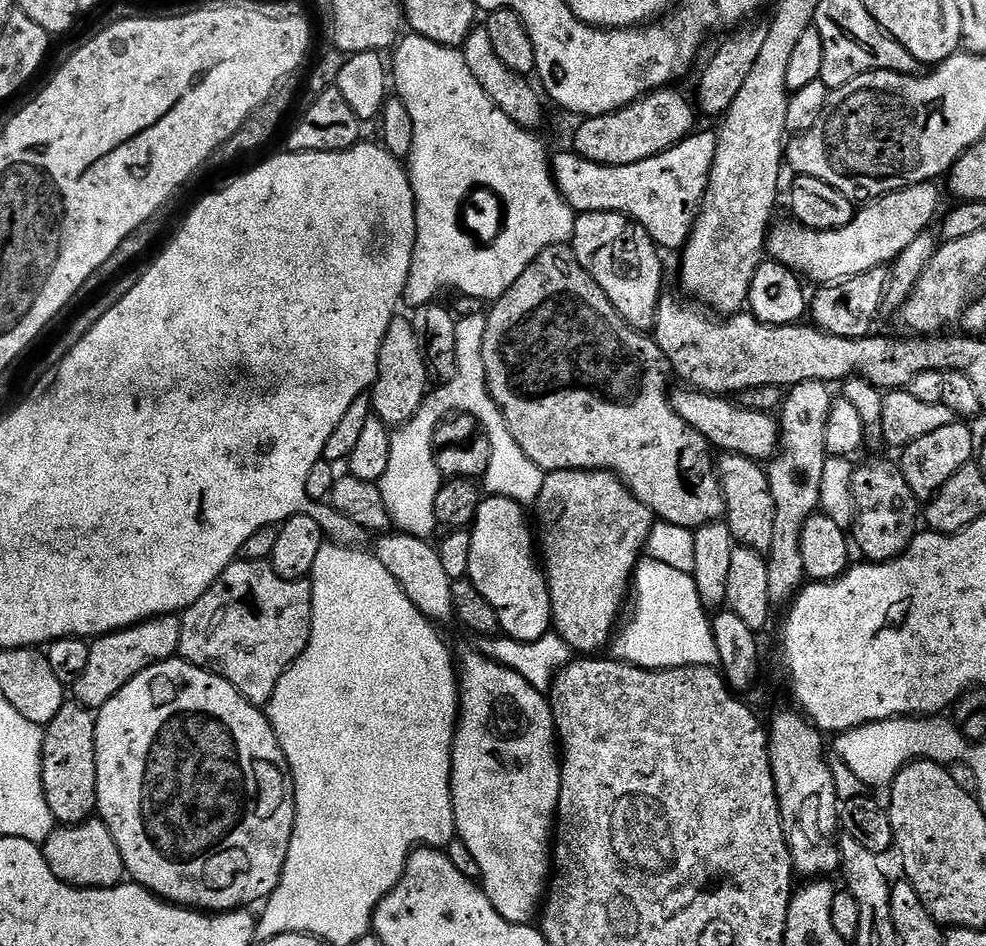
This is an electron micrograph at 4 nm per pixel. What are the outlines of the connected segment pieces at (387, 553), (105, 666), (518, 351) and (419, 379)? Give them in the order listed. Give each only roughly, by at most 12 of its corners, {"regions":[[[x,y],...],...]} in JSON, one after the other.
{"regions":[[[388,530],[374,555],[433,622],[452,620],[440,549]],[[180,616],[91,641],[75,703],[99,710],[180,651]],[[568,244],[486,312],[488,392],[545,474],[725,515],[670,365]],[[397,314],[382,338],[373,413],[402,425],[430,377],[418,334]]]}

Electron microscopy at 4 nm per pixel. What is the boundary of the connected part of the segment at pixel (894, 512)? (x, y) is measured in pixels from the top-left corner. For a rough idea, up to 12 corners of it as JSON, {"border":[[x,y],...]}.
{"border":[[895,459],[852,474],[850,536],[865,561],[911,546],[922,504]]}

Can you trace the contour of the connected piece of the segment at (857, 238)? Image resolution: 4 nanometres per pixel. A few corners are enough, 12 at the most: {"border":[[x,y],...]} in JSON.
{"border":[[929,182],[851,222],[773,223],[767,255],[809,281],[891,265],[940,208]]}

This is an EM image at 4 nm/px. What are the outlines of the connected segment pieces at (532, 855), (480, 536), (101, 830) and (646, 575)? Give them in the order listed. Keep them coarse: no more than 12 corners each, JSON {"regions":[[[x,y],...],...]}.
{"regions":[[[459,657],[456,834],[511,924],[537,915],[560,801],[549,697]],[[481,499],[467,579],[507,639],[549,635],[525,505]],[[99,818],[57,826],[42,845],[75,888],[125,883],[114,834]],[[641,559],[610,645],[650,670],[719,665],[690,572]]]}

